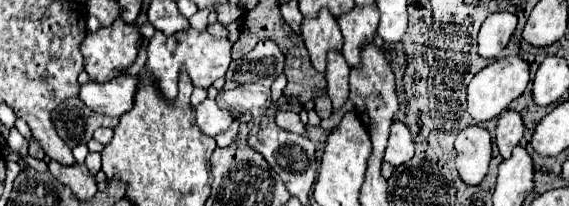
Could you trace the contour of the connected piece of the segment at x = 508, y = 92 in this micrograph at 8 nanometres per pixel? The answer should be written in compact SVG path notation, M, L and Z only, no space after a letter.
M516 54L498 58L492 64L488 64L468 84L468 112L472 114L474 122L486 122L490 118L500 116L506 110L506 106L526 90L528 82L530 82L530 66Z

